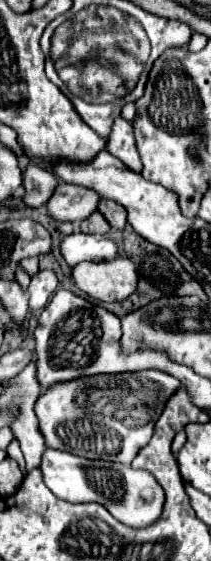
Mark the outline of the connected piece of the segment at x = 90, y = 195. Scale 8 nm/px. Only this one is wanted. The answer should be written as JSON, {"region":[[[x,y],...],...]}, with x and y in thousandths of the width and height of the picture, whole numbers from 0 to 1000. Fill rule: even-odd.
{"region":[[[280,326],[251,351],[223,358],[223,373],[270,394],[355,398],[355,394],[393,394],[431,380],[450,380],[469,358],[479,358],[469,344],[450,344],[431,337],[393,337],[384,330]]]}

